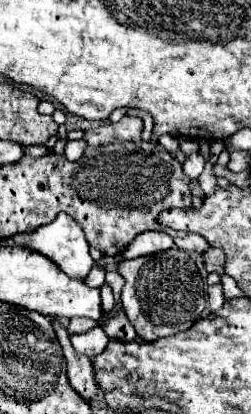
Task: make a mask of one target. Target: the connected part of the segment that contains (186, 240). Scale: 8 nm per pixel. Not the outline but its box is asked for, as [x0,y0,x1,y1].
[170,232,210,254]

